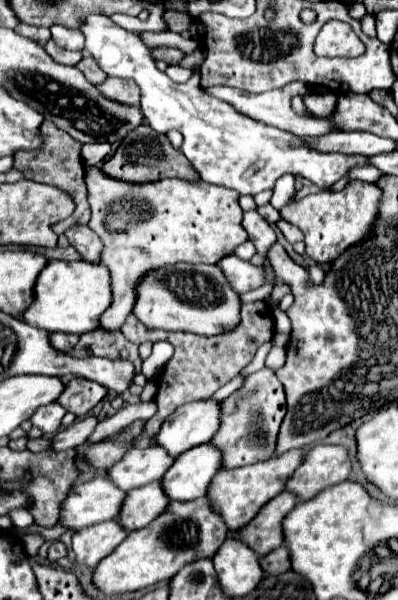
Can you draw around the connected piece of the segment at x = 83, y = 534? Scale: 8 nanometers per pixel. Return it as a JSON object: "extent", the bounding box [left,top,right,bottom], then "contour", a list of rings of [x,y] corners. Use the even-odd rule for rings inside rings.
{"extent":[73,519,129,567],"contour":[[[117,519],[83,527],[73,535],[73,553],[79,565],[97,567],[129,533],[117,523]]]}

